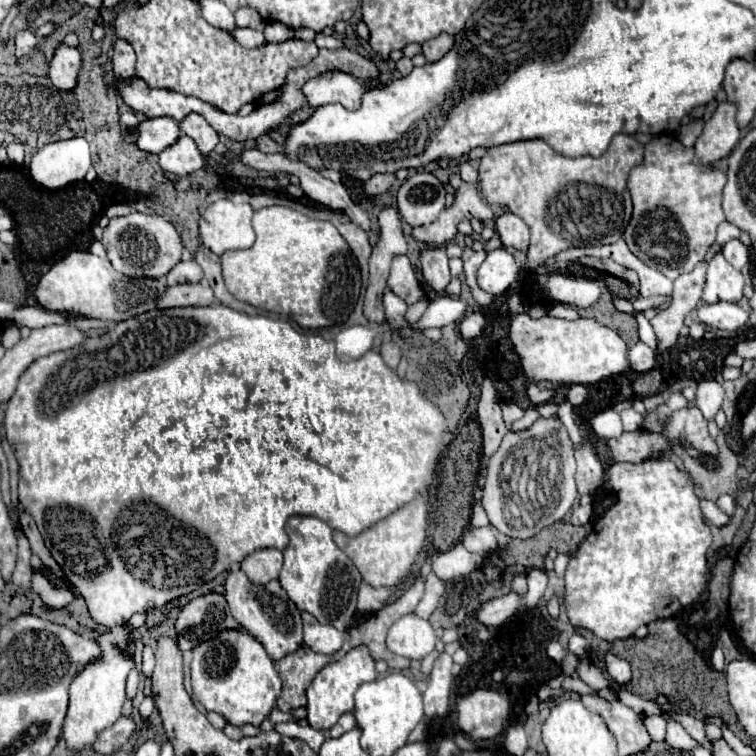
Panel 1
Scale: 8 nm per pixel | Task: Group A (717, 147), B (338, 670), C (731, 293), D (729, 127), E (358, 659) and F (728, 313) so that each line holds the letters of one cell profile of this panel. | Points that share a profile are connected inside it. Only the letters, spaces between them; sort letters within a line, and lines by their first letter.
A D
B E
C
F

